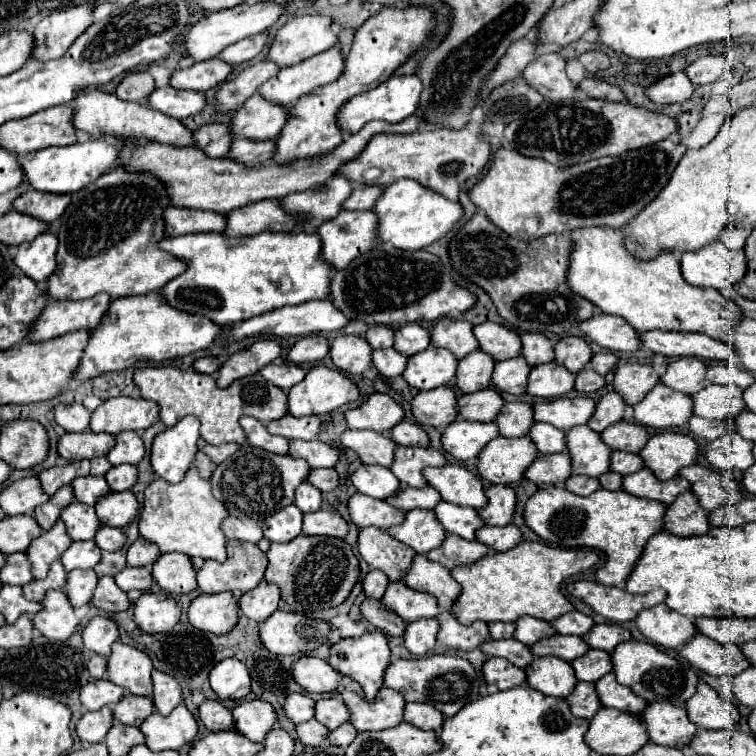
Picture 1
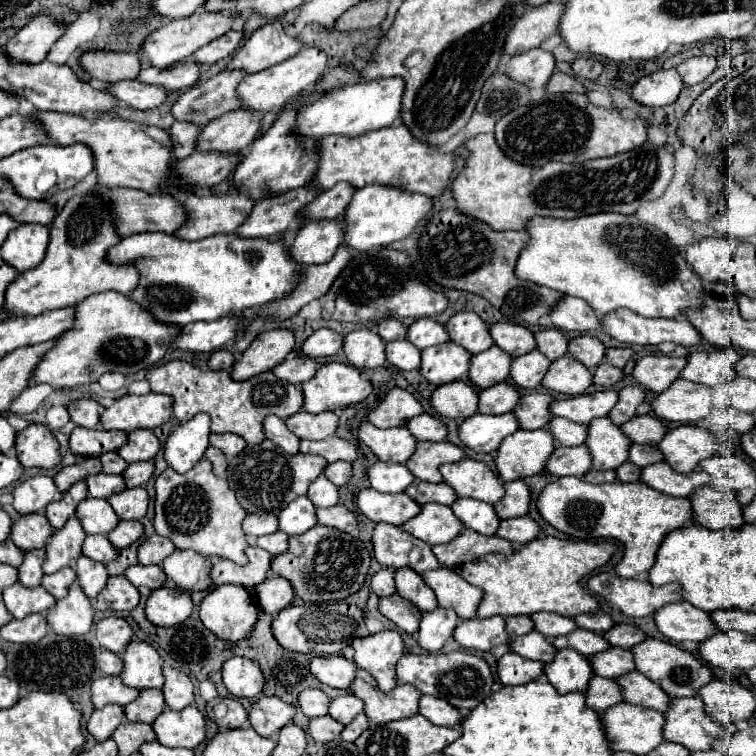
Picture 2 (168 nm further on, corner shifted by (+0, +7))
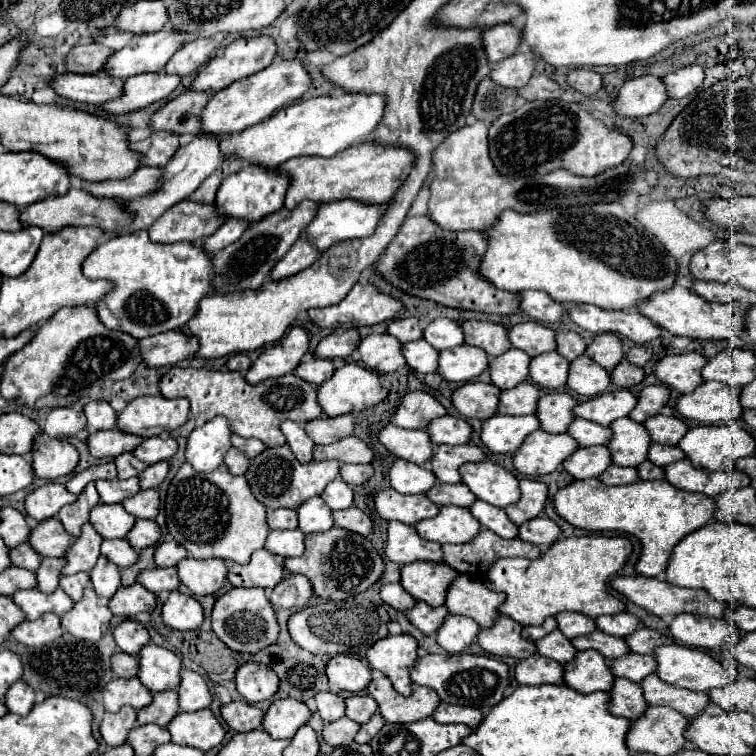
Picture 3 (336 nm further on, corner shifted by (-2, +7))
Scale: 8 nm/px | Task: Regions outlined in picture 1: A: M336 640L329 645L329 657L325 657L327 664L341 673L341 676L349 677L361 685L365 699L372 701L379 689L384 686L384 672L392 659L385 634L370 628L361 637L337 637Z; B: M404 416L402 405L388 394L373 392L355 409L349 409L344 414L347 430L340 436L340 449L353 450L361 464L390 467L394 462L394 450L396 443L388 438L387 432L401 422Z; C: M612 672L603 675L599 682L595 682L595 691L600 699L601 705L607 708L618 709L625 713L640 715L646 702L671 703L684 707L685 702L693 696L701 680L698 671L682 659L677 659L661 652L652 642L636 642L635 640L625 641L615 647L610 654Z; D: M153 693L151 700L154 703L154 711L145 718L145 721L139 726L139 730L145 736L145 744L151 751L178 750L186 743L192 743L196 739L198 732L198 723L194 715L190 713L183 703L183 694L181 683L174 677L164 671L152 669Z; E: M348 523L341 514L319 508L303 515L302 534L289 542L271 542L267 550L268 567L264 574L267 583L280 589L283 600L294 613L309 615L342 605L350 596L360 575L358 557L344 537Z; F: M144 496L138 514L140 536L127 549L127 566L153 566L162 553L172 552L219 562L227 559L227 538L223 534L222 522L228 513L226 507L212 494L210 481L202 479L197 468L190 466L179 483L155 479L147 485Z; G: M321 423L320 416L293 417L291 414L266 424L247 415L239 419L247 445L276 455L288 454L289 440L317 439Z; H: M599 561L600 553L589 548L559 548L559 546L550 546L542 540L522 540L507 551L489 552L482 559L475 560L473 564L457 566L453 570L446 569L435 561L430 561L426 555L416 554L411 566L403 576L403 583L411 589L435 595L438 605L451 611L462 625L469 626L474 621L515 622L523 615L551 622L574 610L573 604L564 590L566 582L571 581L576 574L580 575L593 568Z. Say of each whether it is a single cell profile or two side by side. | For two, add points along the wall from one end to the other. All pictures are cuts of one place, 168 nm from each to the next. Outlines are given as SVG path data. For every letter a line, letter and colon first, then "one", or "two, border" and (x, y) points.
A: one
B: two, border (347, 428), (368, 429), (386, 434)
C: two, border (612, 671), (615, 679), (620, 684), (628, 686), (645, 702)
D: two, border (182, 702), (165, 715), (154, 710)
E: two, border (302, 534), (335, 536), (343, 539)
F: two, border (140, 536), (142, 535), (150, 540), (161, 554)
G: two, border (266, 424), (265, 427), (273, 434), (284, 436), (288, 440)
H: two, border (450, 570), (452, 577), (461, 586), (451, 605), (451, 610)

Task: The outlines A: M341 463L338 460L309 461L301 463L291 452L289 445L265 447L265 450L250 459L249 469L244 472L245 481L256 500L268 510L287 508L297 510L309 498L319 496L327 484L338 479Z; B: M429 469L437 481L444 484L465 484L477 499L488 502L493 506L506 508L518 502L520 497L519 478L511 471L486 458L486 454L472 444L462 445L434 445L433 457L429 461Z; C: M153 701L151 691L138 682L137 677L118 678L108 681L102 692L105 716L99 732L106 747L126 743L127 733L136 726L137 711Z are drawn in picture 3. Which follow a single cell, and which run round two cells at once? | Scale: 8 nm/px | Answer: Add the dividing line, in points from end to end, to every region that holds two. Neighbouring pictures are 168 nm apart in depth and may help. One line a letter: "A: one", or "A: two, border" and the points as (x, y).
A: one
B: two, border (486, 459), (462, 464), (458, 468), (461, 481)
C: two, border (137, 709), (126, 704), (116, 711), (105, 711)

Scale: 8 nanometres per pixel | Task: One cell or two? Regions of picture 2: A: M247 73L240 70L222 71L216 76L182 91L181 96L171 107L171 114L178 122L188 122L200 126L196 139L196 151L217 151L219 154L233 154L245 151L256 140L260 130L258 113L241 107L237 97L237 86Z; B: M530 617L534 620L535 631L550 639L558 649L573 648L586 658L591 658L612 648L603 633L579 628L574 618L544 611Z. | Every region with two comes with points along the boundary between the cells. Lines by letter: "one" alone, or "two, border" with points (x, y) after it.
A: two, border (240, 107), (227, 111), (215, 119), (211, 119), (201, 127)
B: two, border (578, 627), (568, 633), (550, 639)

